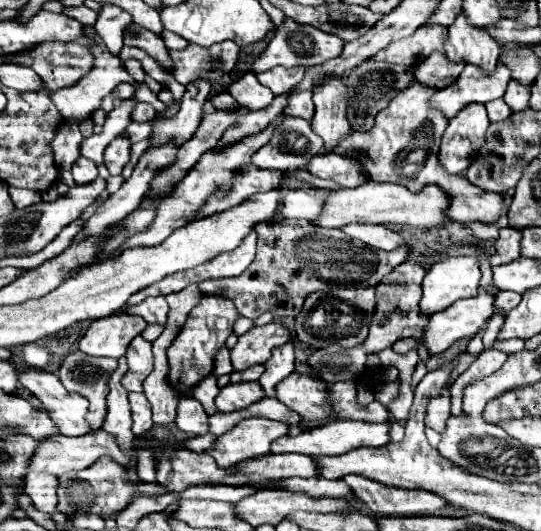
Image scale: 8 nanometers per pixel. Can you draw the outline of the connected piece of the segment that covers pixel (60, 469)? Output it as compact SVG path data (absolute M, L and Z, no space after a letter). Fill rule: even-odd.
M98 429L94 433L82 435L82 437L56 437L56 441L46 441L44 445L38 445L34 457L32 457L32 465L28 471L42 471L42 473L52 473L52 475L64 475L68 471L82 471L86 467L90 467L94 461L98 461L102 455L112 457L116 463L120 465L130 465L136 457L132 457L130 453L126 453L122 447L118 447L116 437L112 437L110 433L106 433L104 429Z

